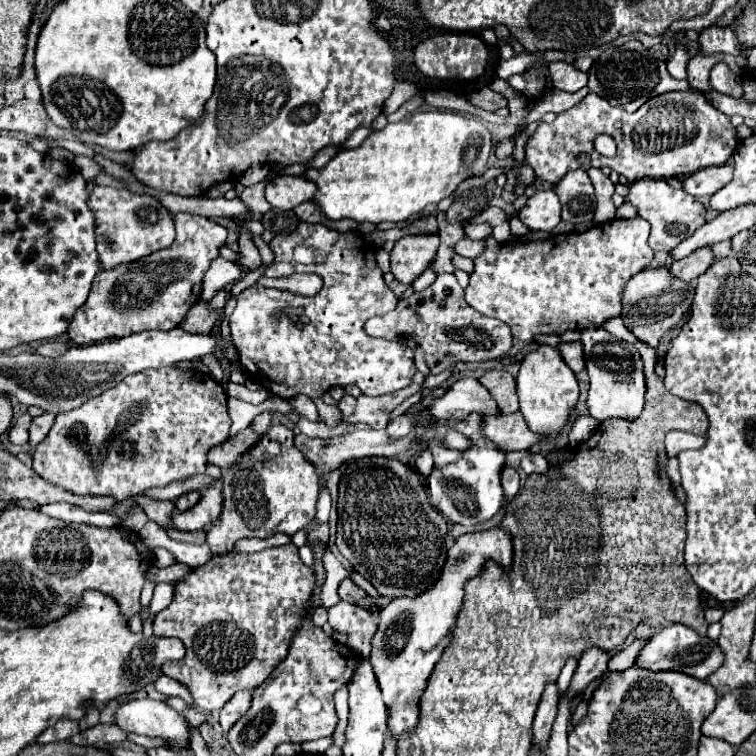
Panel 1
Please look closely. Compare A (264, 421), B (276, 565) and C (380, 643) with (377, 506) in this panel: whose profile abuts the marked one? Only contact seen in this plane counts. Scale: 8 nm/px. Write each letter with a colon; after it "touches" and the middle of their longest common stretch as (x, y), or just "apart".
A: apart
B: apart
C: touches (432, 584)

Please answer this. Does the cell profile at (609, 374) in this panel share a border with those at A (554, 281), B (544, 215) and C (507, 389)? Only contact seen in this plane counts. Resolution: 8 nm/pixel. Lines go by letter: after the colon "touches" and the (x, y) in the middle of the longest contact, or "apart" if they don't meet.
A: touches (591, 328)
B: apart
C: apart

